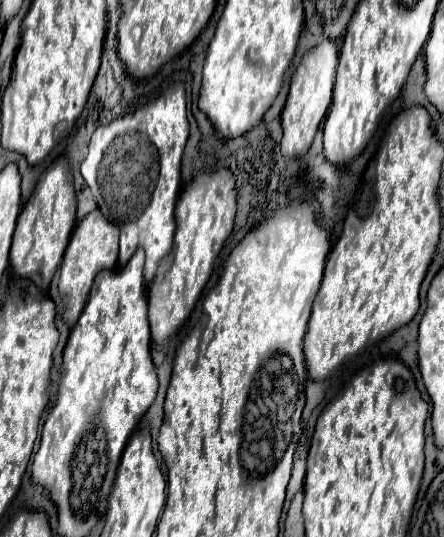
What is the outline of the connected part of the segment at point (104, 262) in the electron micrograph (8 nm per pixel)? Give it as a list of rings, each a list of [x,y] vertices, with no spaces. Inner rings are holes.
[[[99,209],[91,211],[83,221],[73,231],[73,237],[67,245],[67,251],[63,255],[61,263],[61,273],[59,273],[59,293],[63,295],[65,301],[65,315],[63,319],[67,321],[69,327],[73,327],[87,303],[89,289],[93,285],[93,279],[99,271],[103,269],[113,269],[117,263],[117,251],[119,251],[119,229],[111,225]]]

